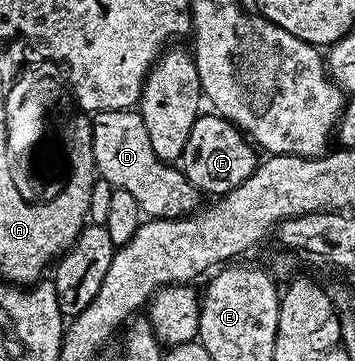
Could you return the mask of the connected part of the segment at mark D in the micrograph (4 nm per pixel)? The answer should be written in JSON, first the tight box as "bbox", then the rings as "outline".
{"bbox":[92,109,200,218],"outline":[[[135,109],[94,114],[92,145],[96,174],[109,182],[112,189],[129,191],[148,218],[186,217],[200,208],[199,189],[189,183],[180,168],[157,159],[157,151],[153,151],[153,143],[149,143],[149,131],[145,131],[143,116]]]}

